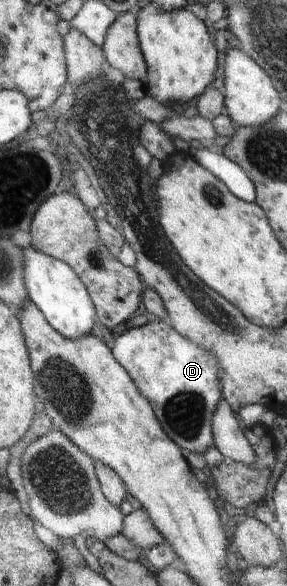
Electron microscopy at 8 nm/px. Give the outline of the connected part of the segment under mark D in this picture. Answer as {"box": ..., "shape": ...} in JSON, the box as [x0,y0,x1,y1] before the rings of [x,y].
{"box":[111,320,222,454],"shape":[[[166,320],[150,321],[141,327],[128,329],[116,338],[111,351],[118,364],[126,369],[136,388],[154,409],[162,430],[184,451],[184,454],[204,454],[206,448],[214,445],[213,414],[218,401],[222,398],[222,391],[219,381],[221,367],[213,353],[208,353],[190,338],[178,334]]]}

